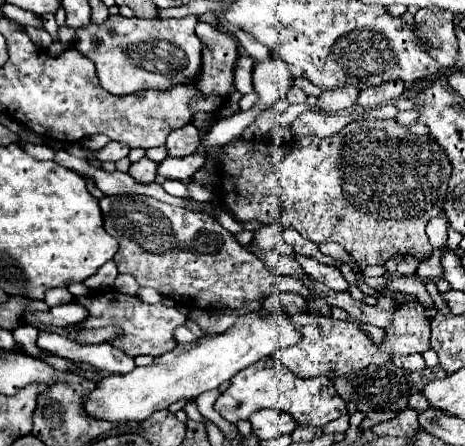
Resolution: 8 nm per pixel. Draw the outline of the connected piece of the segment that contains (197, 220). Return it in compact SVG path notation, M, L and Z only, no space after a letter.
M103 196L99 200L103 210L103 222L107 234L119 242L119 250L113 256L121 274L131 274L141 286L155 288L161 296L175 300L185 308L201 310L239 310L249 302L263 300L277 292L293 292L305 300L321 298L331 306L347 310L349 318L391 328L395 310L399 308L393 296L379 296L379 302L369 306L353 300L349 292L335 292L319 282L301 282L291 276L279 276L271 272L263 260L247 252L231 232L227 232L213 216L205 212L191 212L185 208L163 204L151 196Z

